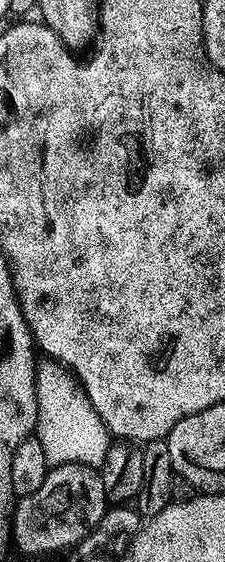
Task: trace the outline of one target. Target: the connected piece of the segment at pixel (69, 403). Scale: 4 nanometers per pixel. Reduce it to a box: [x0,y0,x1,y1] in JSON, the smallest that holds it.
[35,359,111,467]

